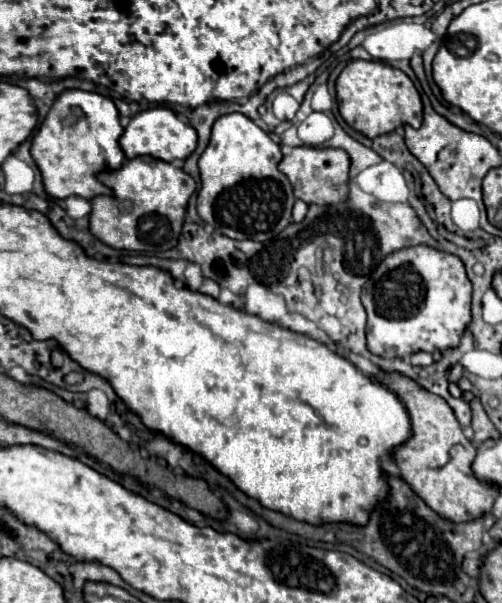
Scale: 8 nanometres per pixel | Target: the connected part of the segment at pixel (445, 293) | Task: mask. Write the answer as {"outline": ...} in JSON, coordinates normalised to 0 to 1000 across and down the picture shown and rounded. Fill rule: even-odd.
{"outline":[[[805,411],[781,418],[781,425],[761,431],[721,484],[721,504],[733,521],[733,580],[765,594],[813,594],[833,580],[880,584],[912,574],[916,554],[936,531],[936,494],[940,471],[932,471],[924,438],[916,438],[908,425],[865,411]]]}

